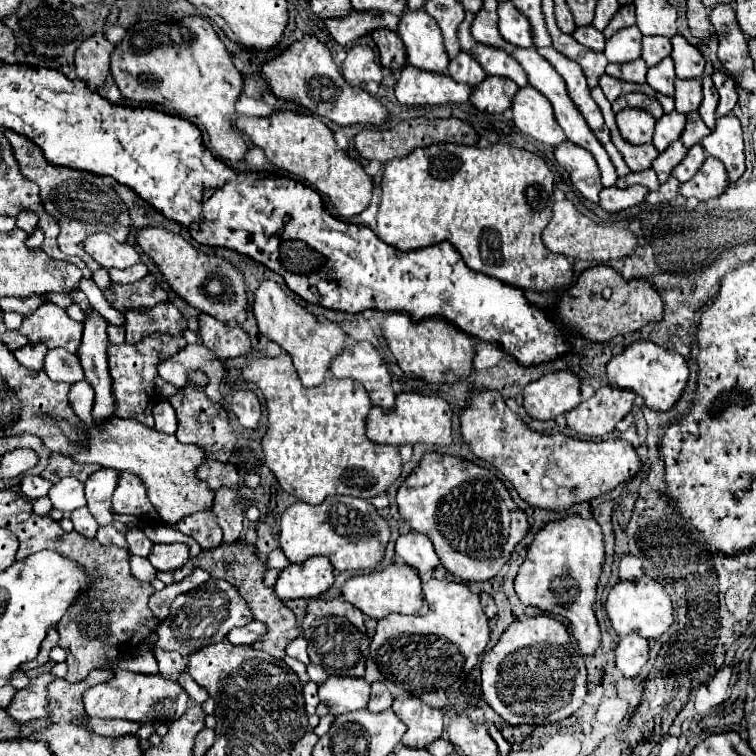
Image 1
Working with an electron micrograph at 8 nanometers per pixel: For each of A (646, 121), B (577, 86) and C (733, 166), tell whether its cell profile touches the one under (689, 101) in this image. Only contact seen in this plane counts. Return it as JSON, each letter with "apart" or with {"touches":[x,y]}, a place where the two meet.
{"A":"apart","B":"apart","C":"apart"}

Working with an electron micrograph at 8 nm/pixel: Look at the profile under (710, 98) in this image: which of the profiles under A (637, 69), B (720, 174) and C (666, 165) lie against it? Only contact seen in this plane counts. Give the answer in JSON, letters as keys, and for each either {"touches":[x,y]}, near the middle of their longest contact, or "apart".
{"A":"apart","B":"apart","C":"apart"}

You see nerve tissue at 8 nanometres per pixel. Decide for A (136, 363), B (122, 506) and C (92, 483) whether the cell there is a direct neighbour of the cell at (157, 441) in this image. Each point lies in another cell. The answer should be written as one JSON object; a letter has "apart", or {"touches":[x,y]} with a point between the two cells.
{"A":{"touches":[135,420]},"B":{"touches":[146,491]},"C":{"touches":[111,468]}}

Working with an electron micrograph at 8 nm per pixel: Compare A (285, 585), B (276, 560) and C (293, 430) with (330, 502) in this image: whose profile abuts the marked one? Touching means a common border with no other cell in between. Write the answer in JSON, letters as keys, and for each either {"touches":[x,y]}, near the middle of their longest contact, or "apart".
{"A":{"touches":[317,555]},"B":{"touches":[285,555]},"C":{"touches":[333,495]}}

